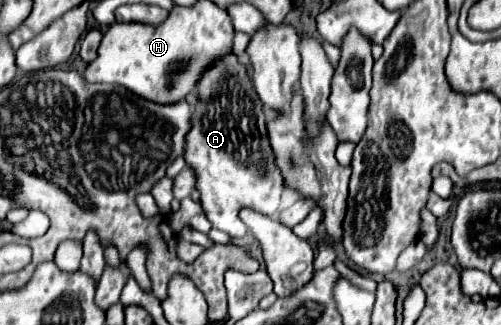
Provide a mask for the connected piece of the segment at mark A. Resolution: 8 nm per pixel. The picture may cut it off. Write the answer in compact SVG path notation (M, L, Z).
M227 54L223 60L213 64L199 80L197 92L201 96L201 104L197 106L193 126L187 134L185 160L197 172L197 190L201 192L201 204L213 228L227 232L231 238L241 238L245 234L245 226L239 218L239 210L251 208L263 216L273 216L279 208L281 194L285 190L283 174L275 164L275 156L267 138L263 106L253 90L247 66L239 62L235 54Z

